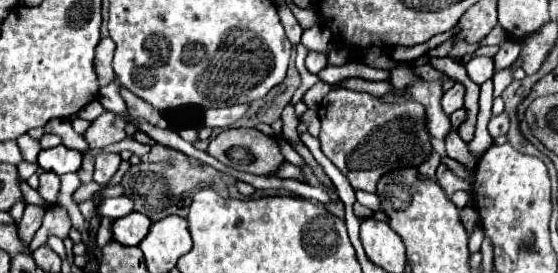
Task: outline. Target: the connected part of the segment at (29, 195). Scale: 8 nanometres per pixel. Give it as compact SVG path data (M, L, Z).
M21 180L20 188L23 193L24 199L28 204L39 205L44 208L48 208L49 206L44 202L44 200L39 195L38 191L31 188L26 181Z

